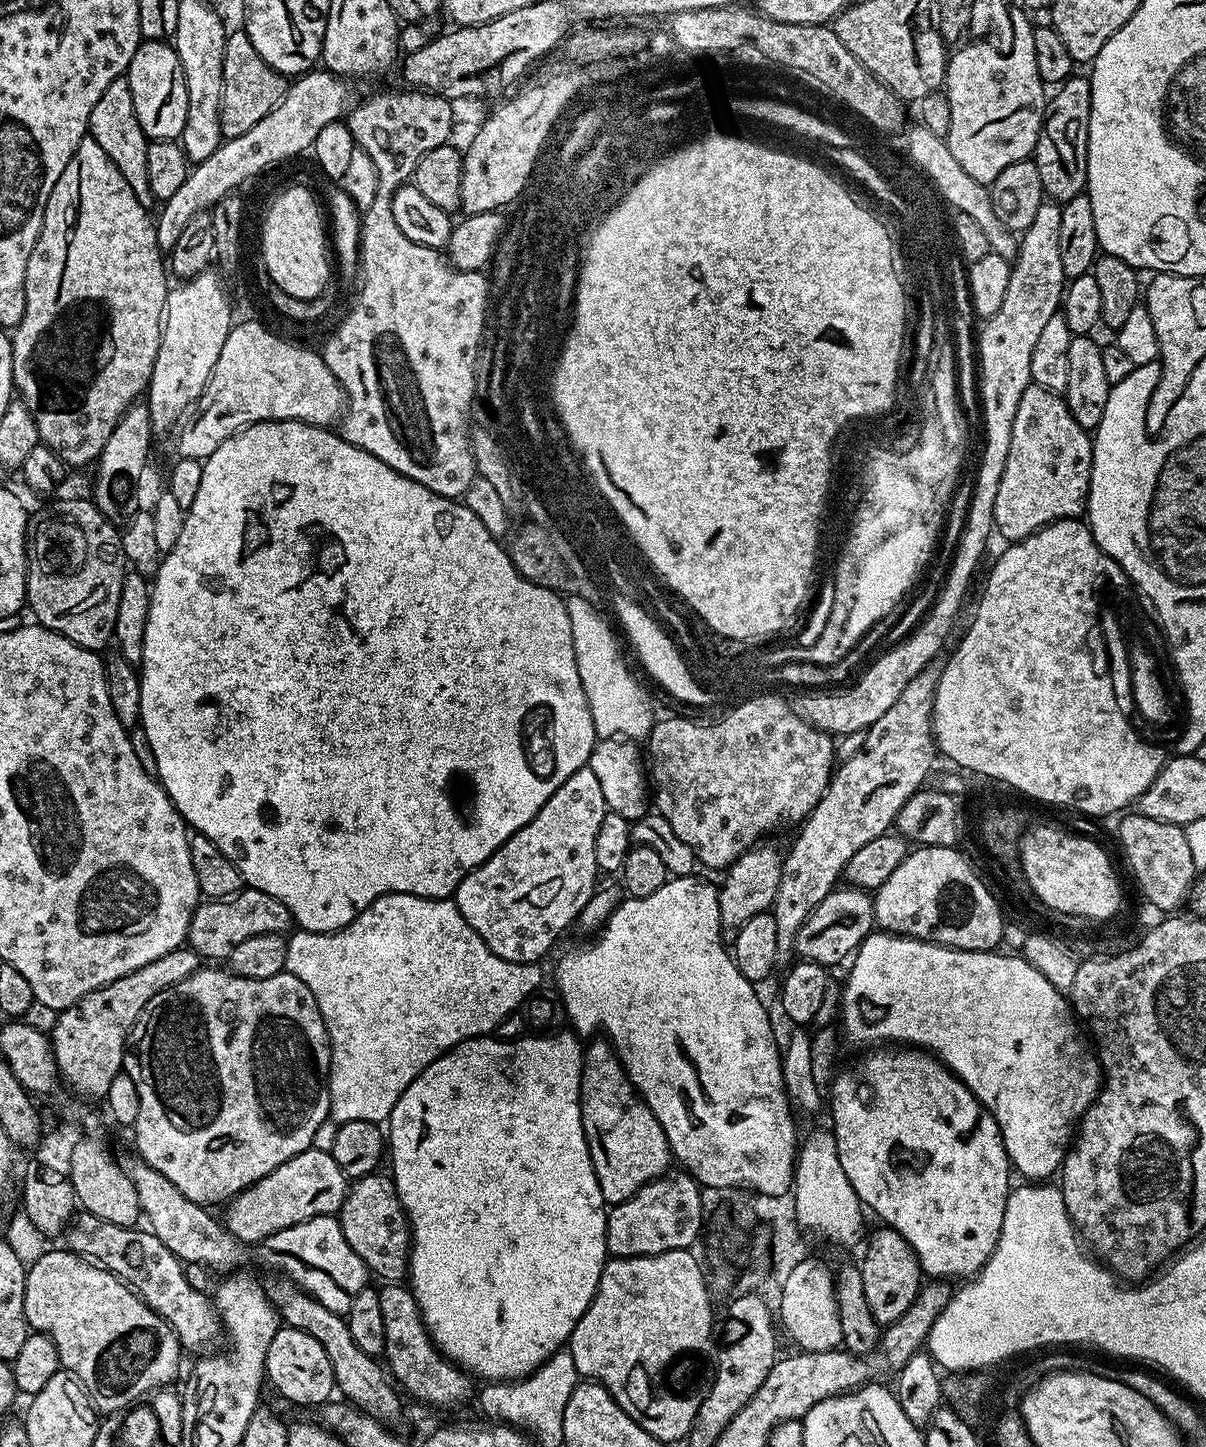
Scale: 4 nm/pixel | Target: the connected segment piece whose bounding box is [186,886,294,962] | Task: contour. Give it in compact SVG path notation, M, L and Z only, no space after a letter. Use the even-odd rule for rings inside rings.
M245 886L227 900L205 899L197 904L188 927L186 944L205 961L224 962L227 961L230 950L234 950L234 946L239 946L241 942L246 942L246 938L254 938L254 934L284 936L293 924L290 910L286 910L286 906L278 902L278 898L270 898L270 894L262 890Z

